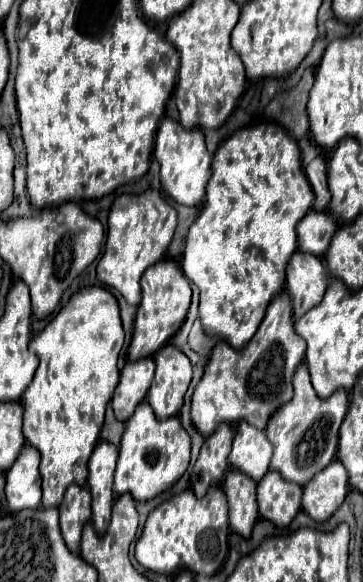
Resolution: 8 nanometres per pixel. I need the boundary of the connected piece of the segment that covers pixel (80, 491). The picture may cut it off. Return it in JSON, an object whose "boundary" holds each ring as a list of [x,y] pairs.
{"boundary":[[[72,484],[66,490],[66,496],[60,504],[60,530],[62,530],[64,542],[76,554],[80,554],[82,528],[90,520],[90,514],[92,514],[90,492],[86,488]]]}

